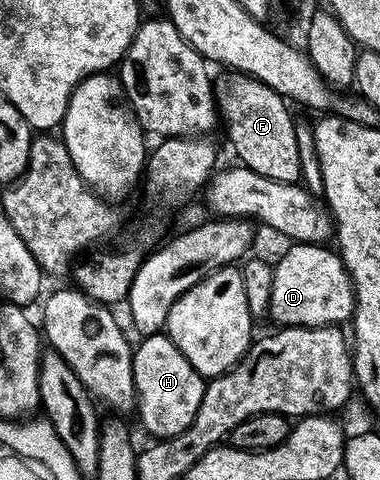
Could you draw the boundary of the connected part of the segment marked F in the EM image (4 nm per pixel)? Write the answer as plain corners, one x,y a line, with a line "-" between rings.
229,70
224,74
226,76
216,77
215,80
215,103
223,128
225,124
225,132
229,135
229,144
241,159
238,161
244,167
255,170
255,174
263,174
263,178
284,184
298,183
301,171
297,126
285,97
243,72

